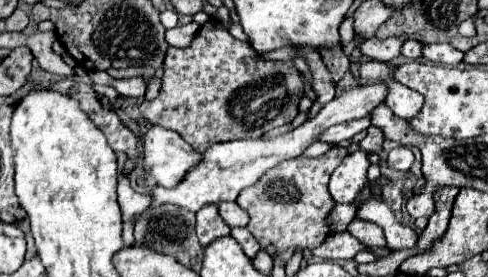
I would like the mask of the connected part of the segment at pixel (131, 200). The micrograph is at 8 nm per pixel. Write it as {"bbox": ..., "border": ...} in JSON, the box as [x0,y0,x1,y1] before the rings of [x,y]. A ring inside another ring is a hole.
{"bbox":[117,152,151,246],"border":[[[124,152],[117,153],[118,164],[118,203],[122,212],[123,233],[122,238],[125,246],[133,246],[135,238],[133,235],[134,218],[144,212],[151,203],[151,197],[145,194],[138,194],[131,186],[129,179],[122,174],[122,168],[126,163],[127,156]]]}

